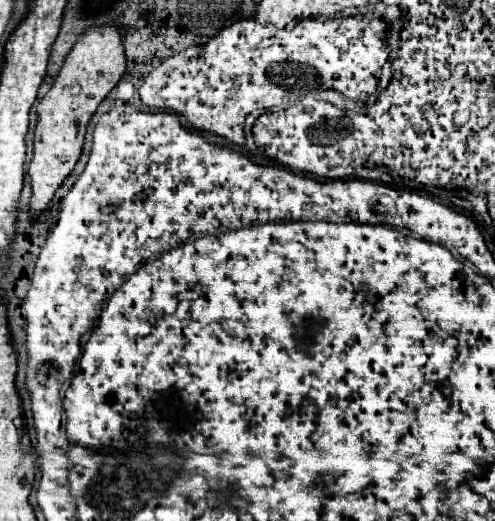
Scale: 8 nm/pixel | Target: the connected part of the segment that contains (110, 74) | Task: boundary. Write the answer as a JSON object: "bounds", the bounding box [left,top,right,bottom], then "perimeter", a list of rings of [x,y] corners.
{"bounds":[27,27,125,221],"perimeter":[[[93,27],[79,37],[69,57],[65,59],[59,77],[55,79],[51,91],[37,105],[37,127],[35,127],[35,153],[29,163],[27,175],[31,179],[31,201],[29,215],[37,221],[47,209],[55,191],[75,169],[85,143],[87,123],[97,111],[99,103],[117,85],[125,73],[125,53],[121,39],[123,31],[115,27]]]}

